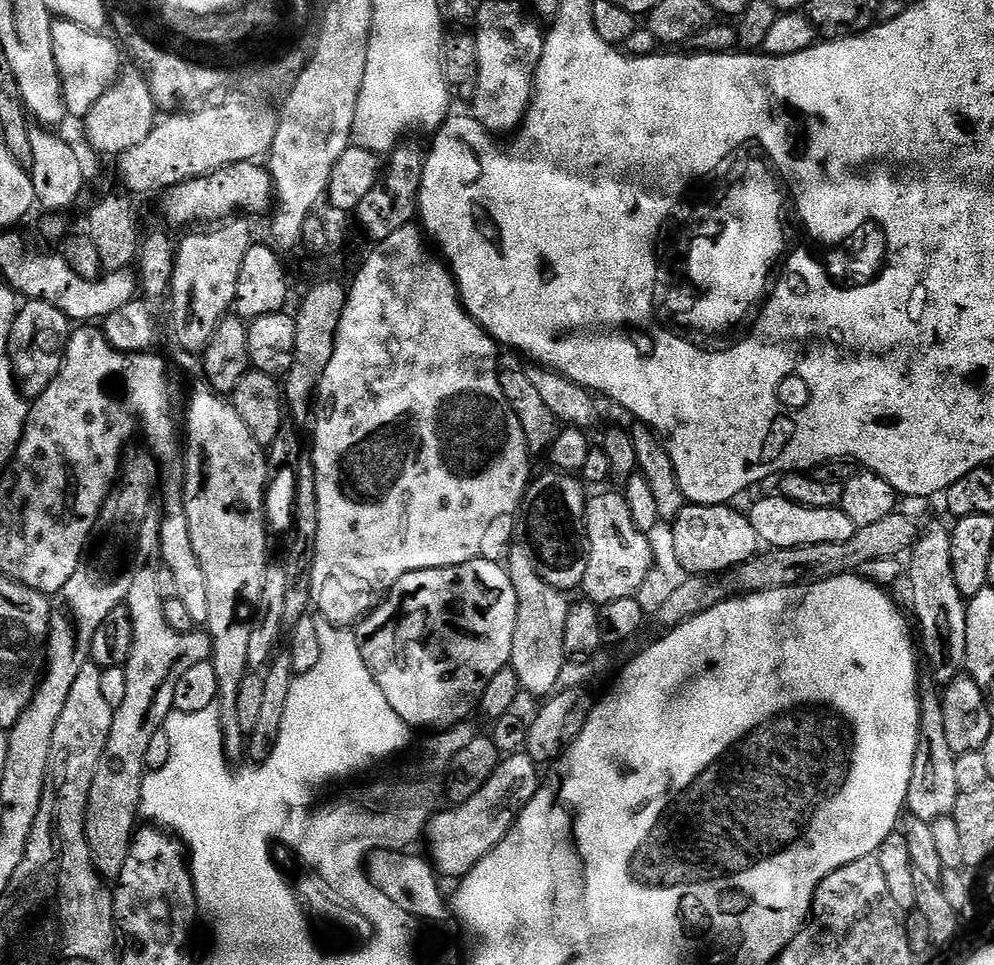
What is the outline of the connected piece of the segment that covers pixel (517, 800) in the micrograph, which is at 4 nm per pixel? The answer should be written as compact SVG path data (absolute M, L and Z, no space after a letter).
M521 750L505 755L501 759L500 765L494 770L494 774L490 774L486 786L482 786L482 790L478 790L478 794L474 794L474 798L466 798L466 802L445 807L445 812L437 811L429 819L426 829L426 840L428 836L426 856L441 877L462 878L470 870L474 870L477 862L486 858L486 854L490 854L490 850L494 850L494 846L498 846L498 842L502 842L502 838L519 818L520 811L528 805L530 798L534 798L536 789L542 783L542 776L536 772L539 772L538 765L529 758L527 751Z

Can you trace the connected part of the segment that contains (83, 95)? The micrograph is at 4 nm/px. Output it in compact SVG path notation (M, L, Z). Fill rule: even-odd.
M59 18L52 21L54 38L54 62L64 91L64 106L69 117L83 118L88 111L106 94L106 90L115 82L122 71L120 52L108 34L91 32L69 20Z

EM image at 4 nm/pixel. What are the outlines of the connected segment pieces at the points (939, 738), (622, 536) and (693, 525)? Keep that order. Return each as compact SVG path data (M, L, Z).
M921 679L918 684L920 693L920 733L918 750L914 754L914 770L910 770L910 786L906 801L907 811L919 820L929 822L943 817L951 817L956 808L956 799L962 789L958 786L956 752L950 750L946 739L946 722L942 719L942 696L930 681Z
M616 492L589 495L584 506L584 531L588 561L582 592L593 604L599 606L618 598L635 596L642 578L654 567L652 544L632 520L628 503Z
M689 503L682 509L676 519L671 521L672 552L676 555L675 563L683 568L685 573L694 576L710 576L737 568L742 562L749 560L758 551L758 537L751 519L744 516L738 509L728 504L693 504Z

